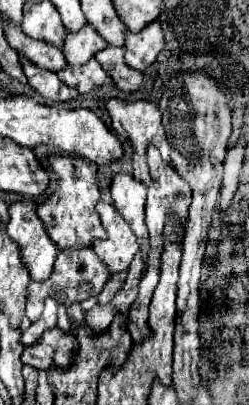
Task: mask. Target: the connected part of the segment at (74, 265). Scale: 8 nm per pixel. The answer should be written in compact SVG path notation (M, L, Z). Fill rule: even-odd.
M74 247L72 249L64 249L64 251L58 253L54 271L52 271L48 281L44 281L44 283L30 281L30 285L28 285L28 299L26 299L26 317L30 321L38 321L40 313L44 311L44 301L48 297L56 297L56 301L64 303L66 307L70 307L76 301L88 299L90 295L96 297L96 295L100 295L100 291L104 289L108 279L110 279L110 271L96 257L96 253L92 249L74 249ZM66 301L72 301L72 303L66 303Z

